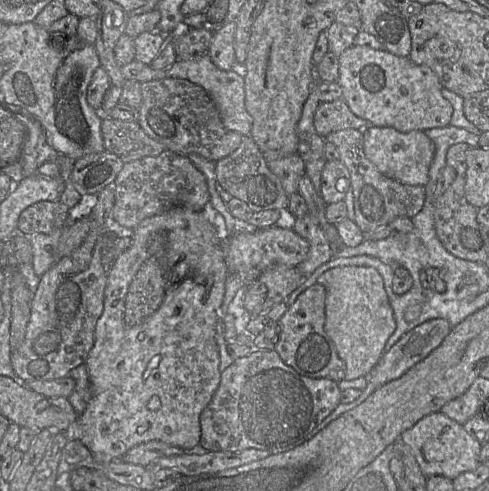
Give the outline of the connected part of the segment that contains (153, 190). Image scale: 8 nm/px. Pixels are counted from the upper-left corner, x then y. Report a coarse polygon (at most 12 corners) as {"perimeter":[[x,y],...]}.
{"perimeter":[[170,150],[124,163],[111,220],[211,212],[204,173]]}

